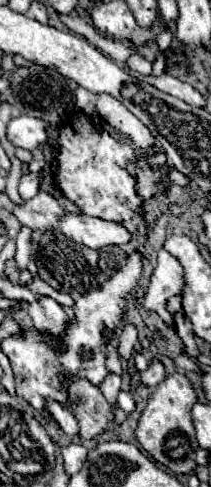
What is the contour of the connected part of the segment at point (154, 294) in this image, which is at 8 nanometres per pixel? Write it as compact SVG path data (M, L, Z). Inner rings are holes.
M161 249L145 294L144 307L158 313L168 326L174 327L173 316L167 312L165 305L169 298L182 294L183 285L184 270L181 263L169 251Z

